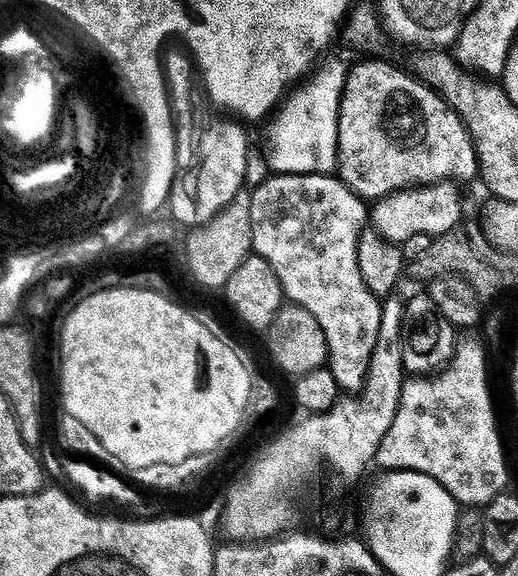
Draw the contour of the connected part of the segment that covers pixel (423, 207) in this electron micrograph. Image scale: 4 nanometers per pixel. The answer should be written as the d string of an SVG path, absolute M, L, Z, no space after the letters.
M437 183L429 187L399 191L380 200L371 211L374 232L388 243L406 245L417 236L439 238L451 231L465 216L460 188L453 183Z

